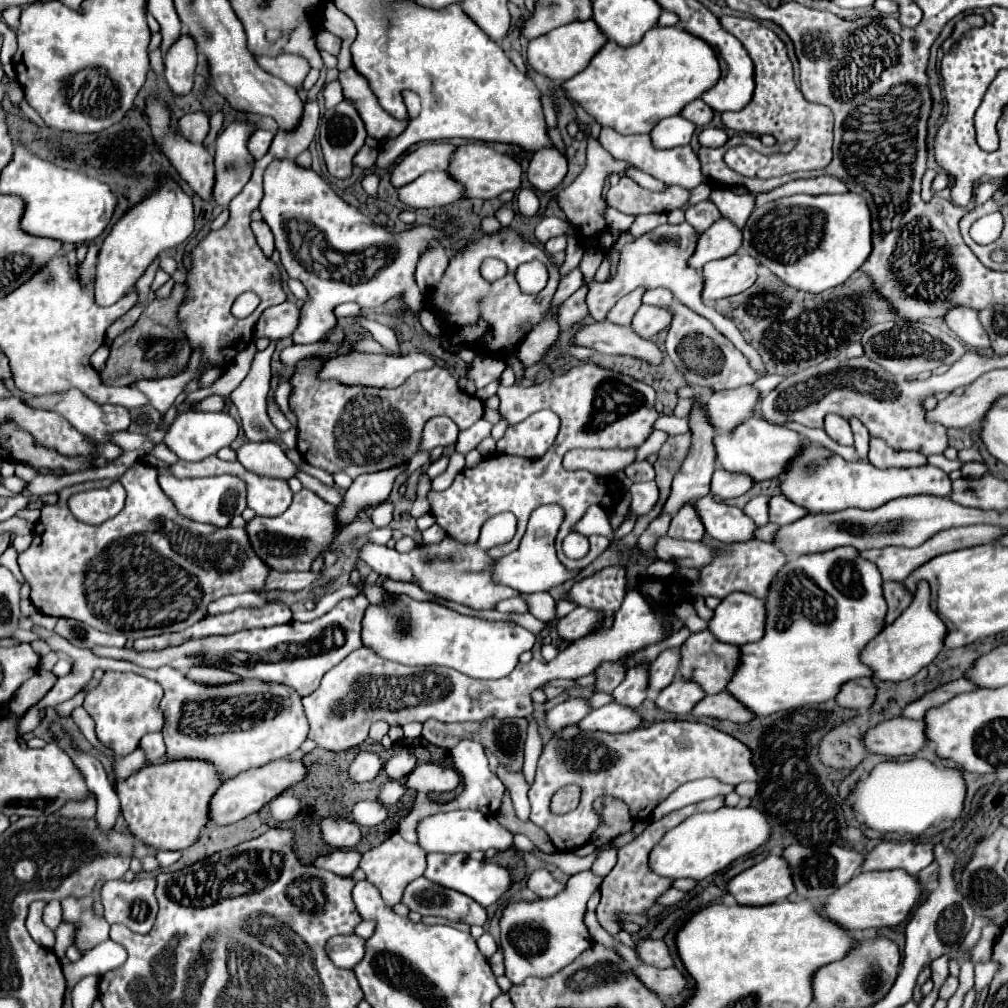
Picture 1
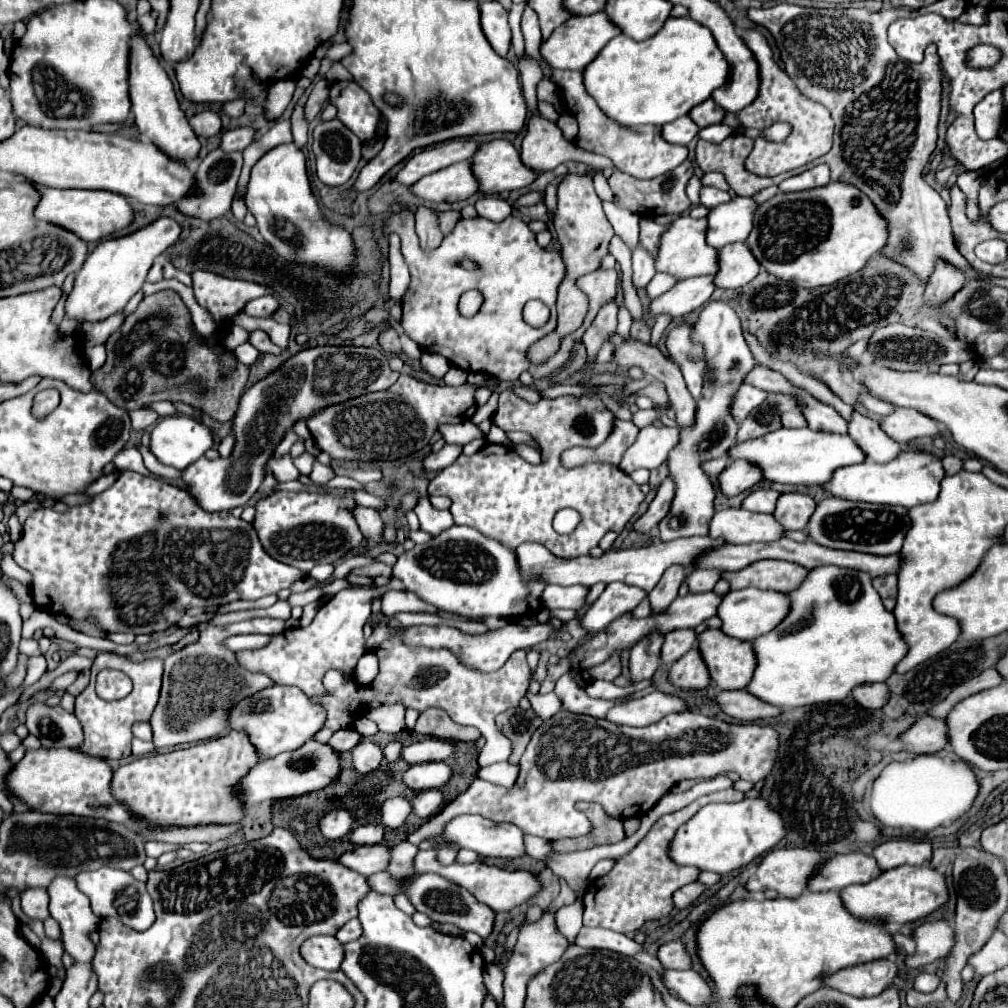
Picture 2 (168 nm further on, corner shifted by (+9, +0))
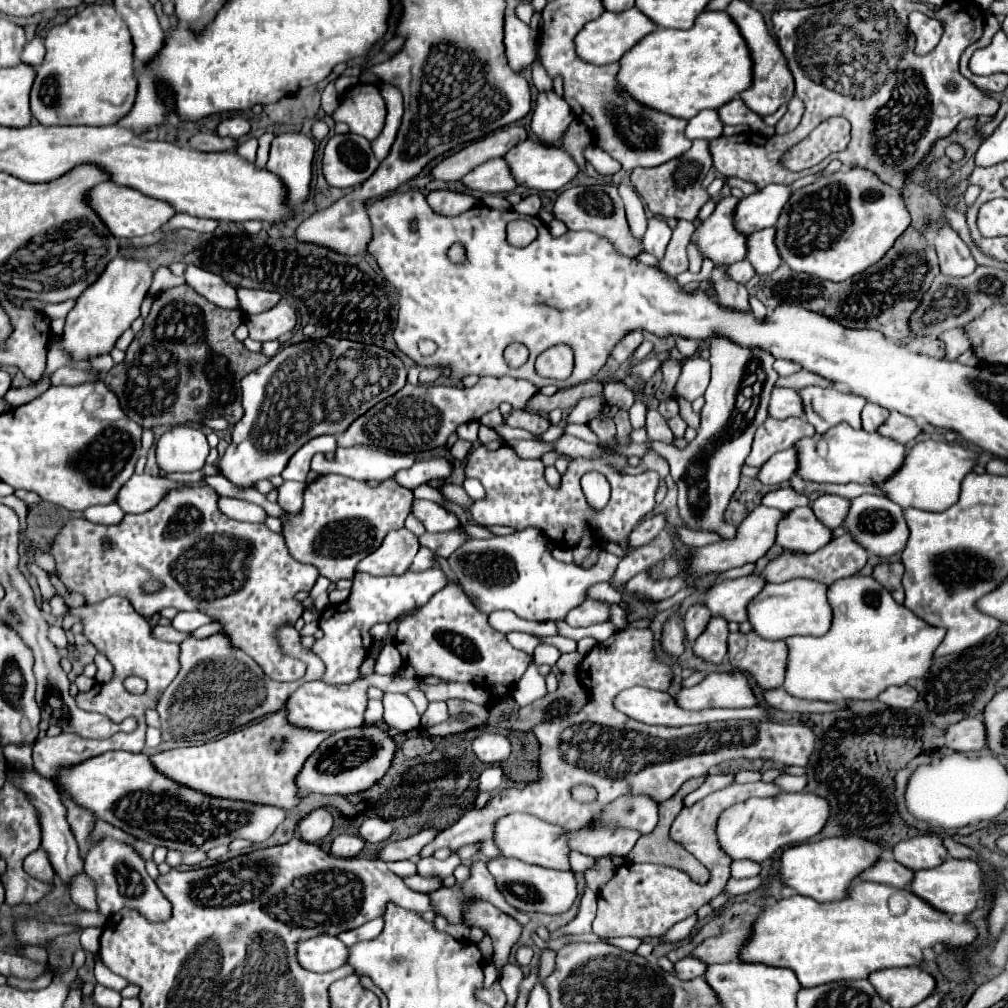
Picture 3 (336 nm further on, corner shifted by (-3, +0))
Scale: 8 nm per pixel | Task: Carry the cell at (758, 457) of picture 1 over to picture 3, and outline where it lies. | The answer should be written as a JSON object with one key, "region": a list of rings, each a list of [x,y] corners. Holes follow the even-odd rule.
{"region":[[[846,422],[830,428],[824,434],[814,434],[810,438],[800,438],[796,444],[798,450],[798,468],[796,476],[820,484],[870,484],[882,482],[902,464],[906,448],[886,436],[866,434],[864,430],[854,430]]]}

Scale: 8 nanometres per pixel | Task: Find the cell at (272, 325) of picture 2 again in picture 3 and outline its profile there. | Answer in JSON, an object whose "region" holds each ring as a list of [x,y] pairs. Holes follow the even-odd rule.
{"region":[[[186,266],[184,280],[188,286],[192,286],[200,296],[208,298],[212,304],[228,310],[242,310],[238,306],[236,290],[216,274],[210,274],[206,270],[198,270],[196,266]]]}

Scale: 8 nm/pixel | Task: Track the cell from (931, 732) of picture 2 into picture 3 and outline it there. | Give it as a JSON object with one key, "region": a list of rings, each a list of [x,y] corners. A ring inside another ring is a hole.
{"region":[[[962,718],[960,722],[948,726],[944,732],[946,746],[954,752],[978,752],[986,744],[986,732],[980,718]]]}

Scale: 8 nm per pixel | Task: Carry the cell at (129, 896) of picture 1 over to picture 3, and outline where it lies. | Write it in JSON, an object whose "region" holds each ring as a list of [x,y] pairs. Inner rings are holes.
{"region":[[[110,840],[98,842],[84,858],[84,874],[88,874],[96,886],[98,910],[104,916],[112,916],[122,908],[132,908],[150,922],[166,922],[172,914],[172,904],[158,890],[156,882],[148,876],[142,858],[138,858],[130,846],[122,846],[120,842]]]}

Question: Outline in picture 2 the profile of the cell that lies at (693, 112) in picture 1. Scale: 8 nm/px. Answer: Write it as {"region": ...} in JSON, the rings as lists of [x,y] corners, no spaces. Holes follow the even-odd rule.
{"region":[[[708,98],[706,102],[702,102],[694,110],[690,110],[690,116],[700,128],[706,128],[710,124],[720,124],[726,116],[726,110],[720,108],[712,98]]]}

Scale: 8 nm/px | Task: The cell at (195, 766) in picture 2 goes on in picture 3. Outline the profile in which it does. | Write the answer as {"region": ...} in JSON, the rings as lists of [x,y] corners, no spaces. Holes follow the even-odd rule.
{"region":[[[280,710],[219,740],[207,740],[202,746],[160,752],[152,756],[150,762],[172,782],[206,796],[292,810],[298,804],[294,774],[298,774],[302,762],[306,762],[328,734],[308,734],[308,730],[294,730],[284,722],[286,714]]]}

